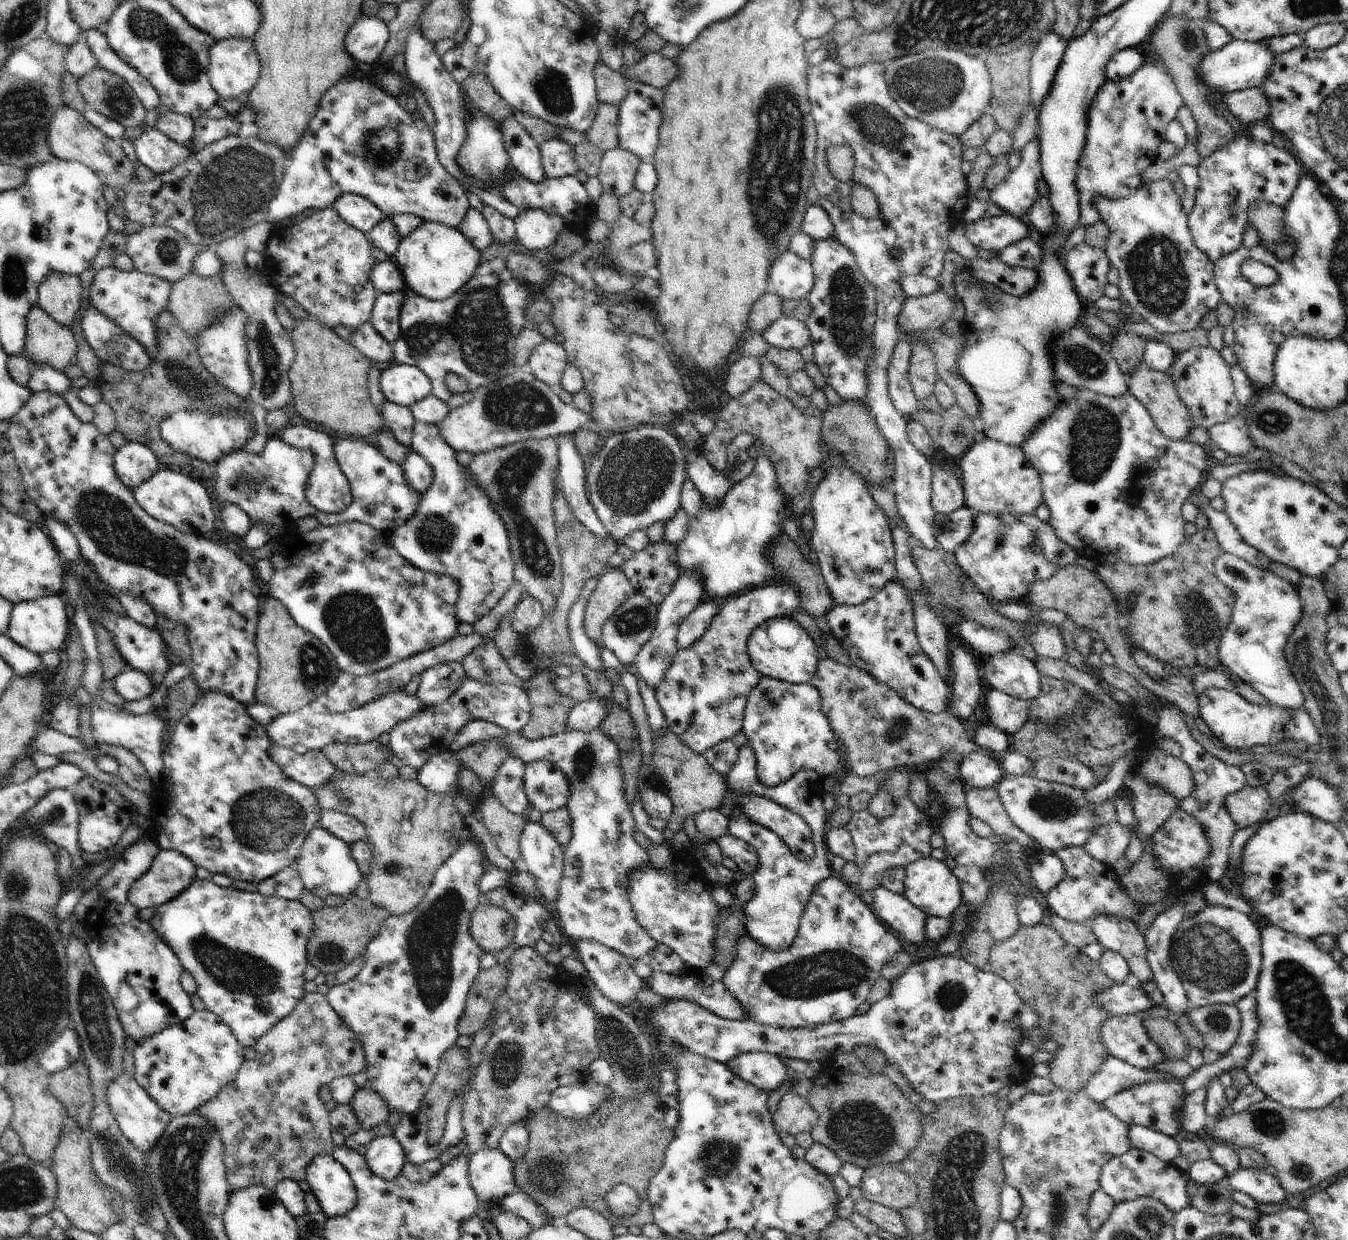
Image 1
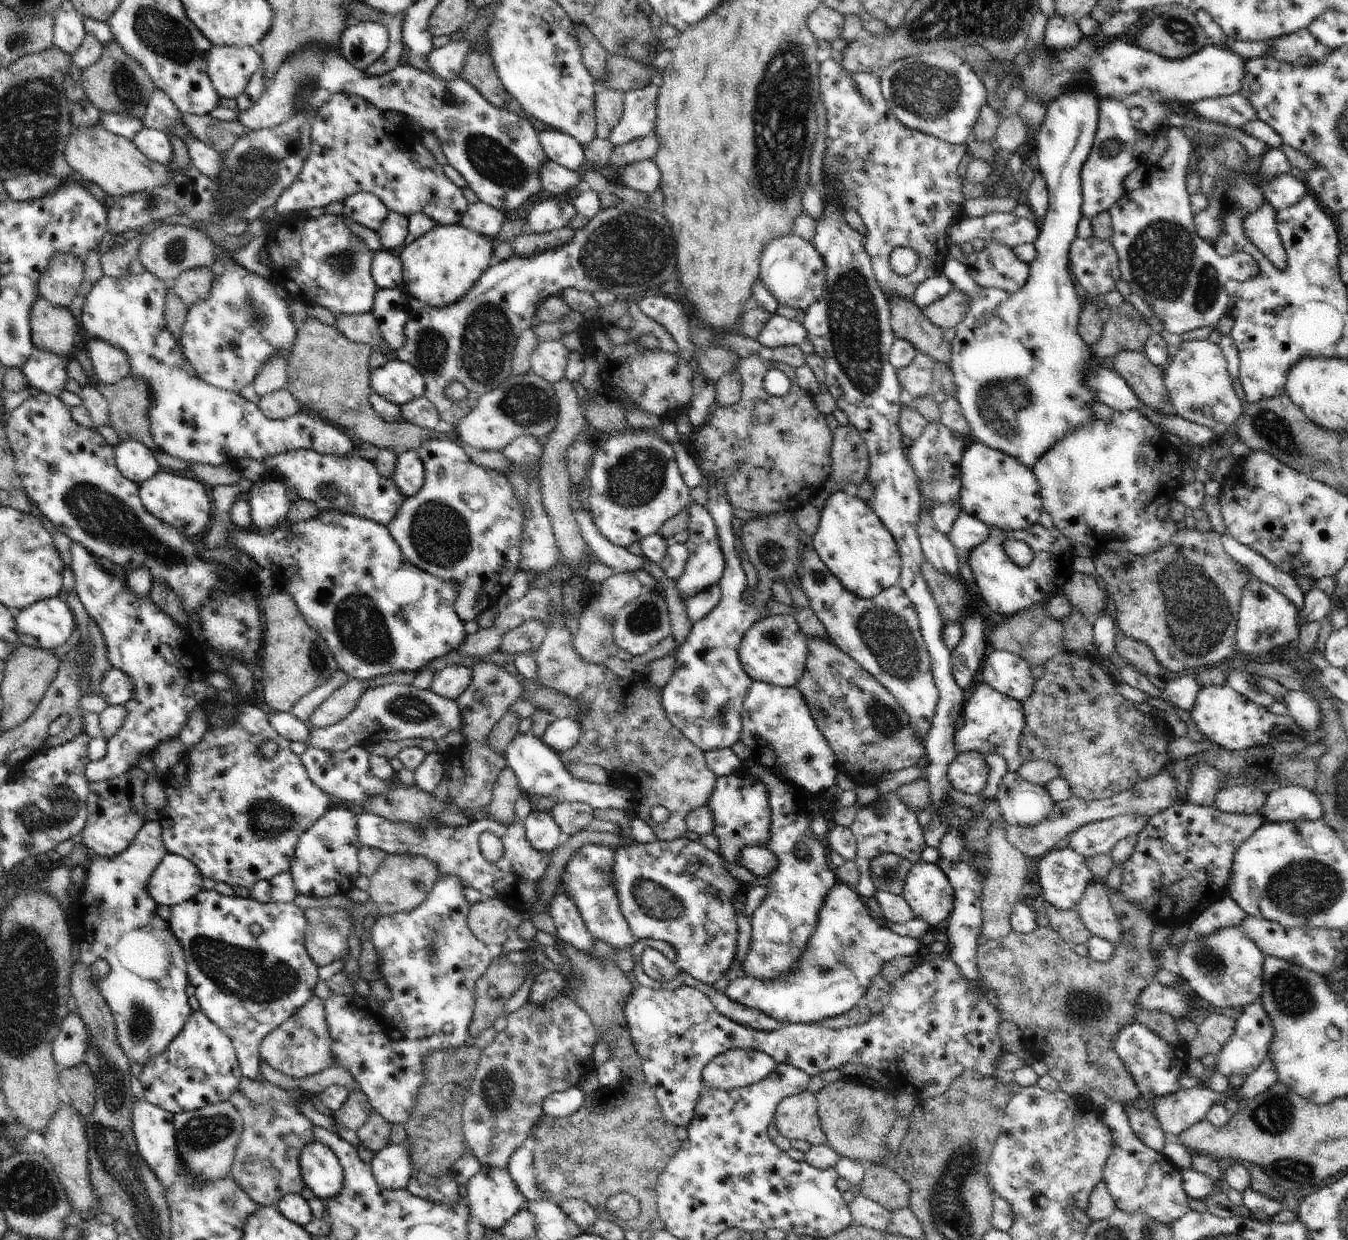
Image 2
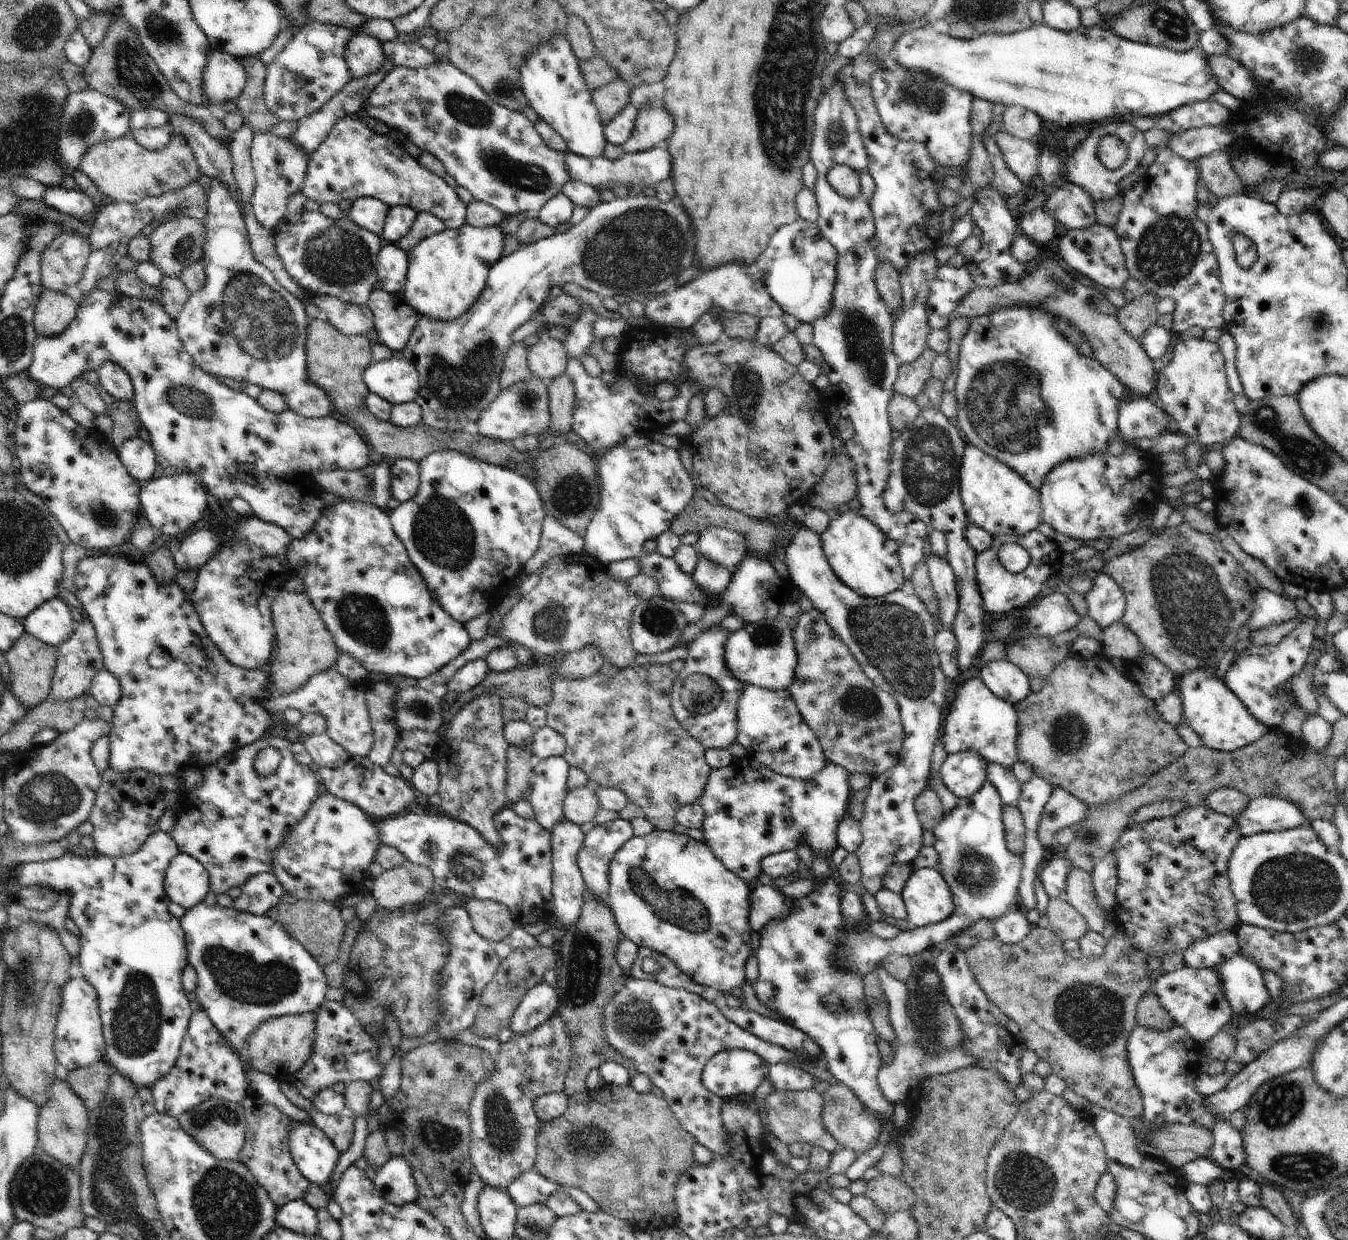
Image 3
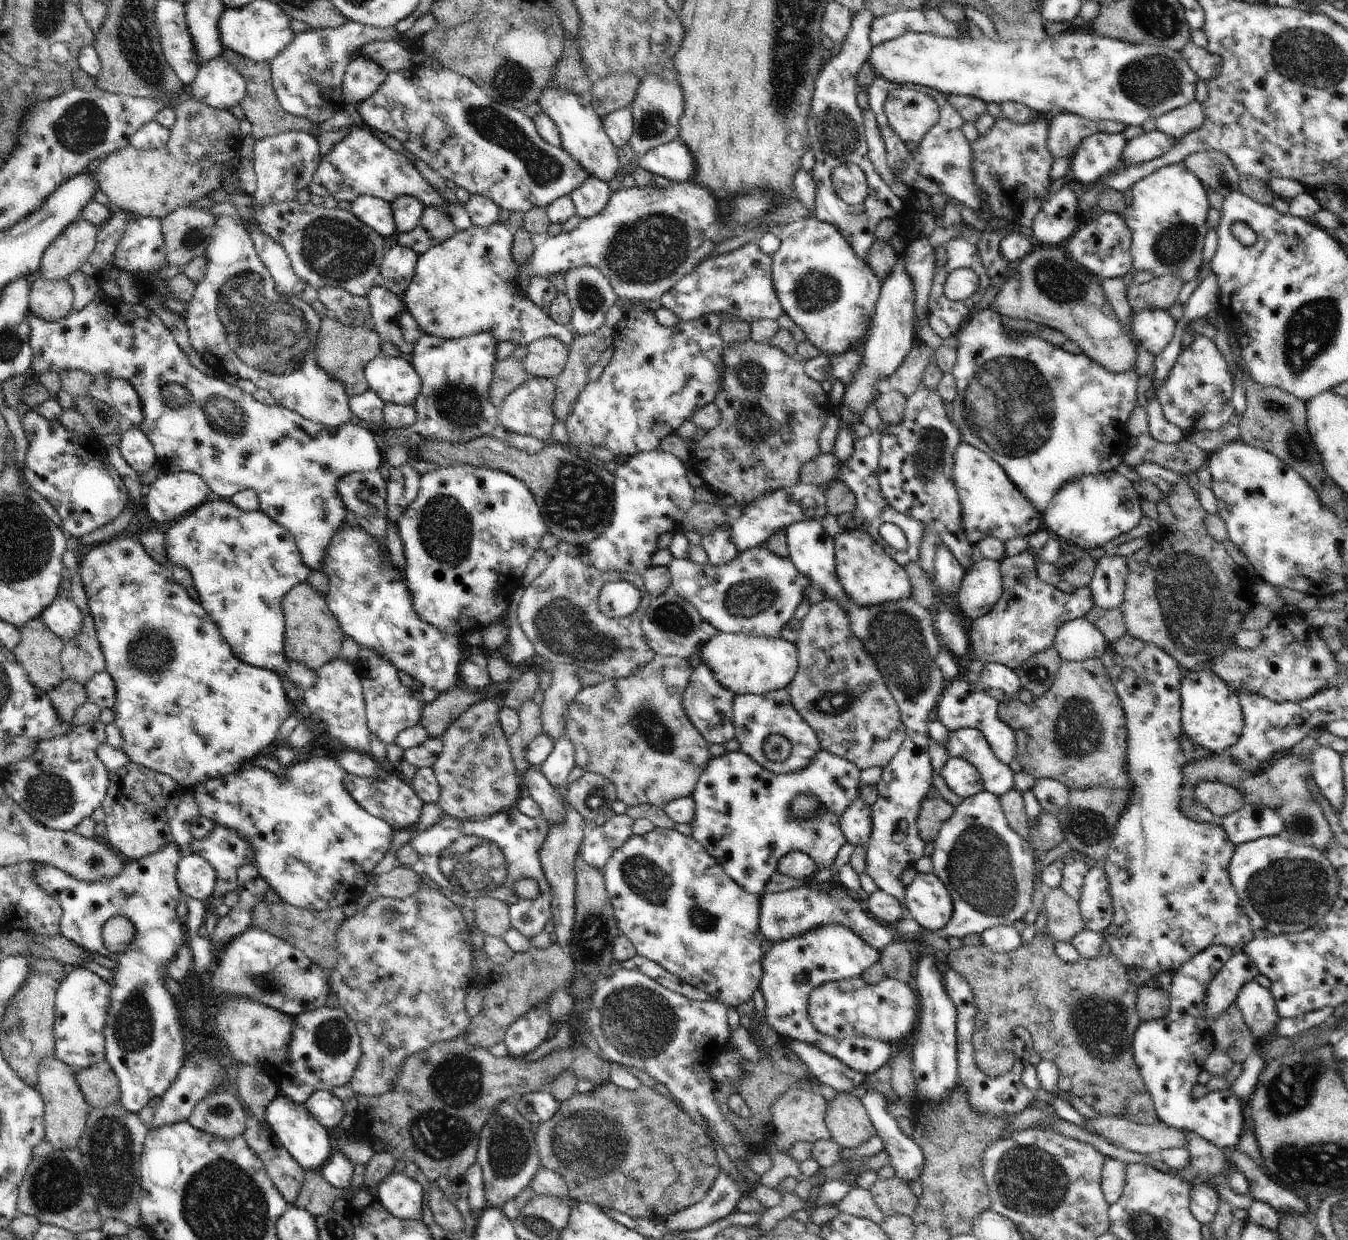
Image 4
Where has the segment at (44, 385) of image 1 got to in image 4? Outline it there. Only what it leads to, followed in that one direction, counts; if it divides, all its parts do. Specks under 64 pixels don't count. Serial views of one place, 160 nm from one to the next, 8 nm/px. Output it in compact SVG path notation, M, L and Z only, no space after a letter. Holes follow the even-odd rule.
M106 298L102 304L96 304L90 301L81 311L67 314L64 318L57 321L47 321L30 312L27 314L27 321L30 325L29 343L33 354L33 363L30 373L36 378L42 372L57 372L70 369L83 370L94 376L104 376L112 379L124 379L130 382L139 394L143 410L143 421L139 429L153 442L157 456L158 466L161 466L163 473L177 473L188 471L197 474L209 486L209 489L220 496L220 498L230 498L233 494L243 491L244 489L254 489L259 498L260 509L262 509L274 522L280 524L294 535L297 547L300 549L304 562L311 570L323 570L323 560L327 555L332 537L345 525L346 508L343 498L337 489L338 481L350 473L384 471L383 458L376 445L376 440L372 432L352 423L343 424L338 428L327 427L326 425L315 423L300 416L296 411L290 410L281 404L265 405L258 402L254 395L242 391L238 385L233 386L223 379L215 376L209 376L196 368L189 360L184 351L179 347L173 332L162 322L162 319L150 308L139 302L130 304L122 301L116 301L113 298Z

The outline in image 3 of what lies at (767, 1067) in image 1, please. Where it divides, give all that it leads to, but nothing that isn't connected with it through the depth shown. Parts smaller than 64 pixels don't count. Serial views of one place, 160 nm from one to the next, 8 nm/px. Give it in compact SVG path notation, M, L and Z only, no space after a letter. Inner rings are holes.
M726 1049L717 1052L703 1068L704 1086L721 1096L732 1099L754 1093L768 1074L765 1060L746 1049Z

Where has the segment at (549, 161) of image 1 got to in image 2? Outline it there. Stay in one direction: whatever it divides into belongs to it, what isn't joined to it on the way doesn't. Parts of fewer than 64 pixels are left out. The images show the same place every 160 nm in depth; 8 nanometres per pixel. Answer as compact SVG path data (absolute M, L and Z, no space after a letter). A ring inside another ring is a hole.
M554 129L542 130L539 141L550 161L573 171L580 170L584 149L573 136Z

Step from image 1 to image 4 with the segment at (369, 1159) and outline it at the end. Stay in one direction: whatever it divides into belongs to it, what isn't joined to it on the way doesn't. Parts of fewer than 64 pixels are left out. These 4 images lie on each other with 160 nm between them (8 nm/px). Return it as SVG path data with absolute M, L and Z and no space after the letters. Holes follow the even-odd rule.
M403 1172L388 1175L380 1183L377 1197L382 1206L399 1219L420 1221L423 1217L423 1186Z

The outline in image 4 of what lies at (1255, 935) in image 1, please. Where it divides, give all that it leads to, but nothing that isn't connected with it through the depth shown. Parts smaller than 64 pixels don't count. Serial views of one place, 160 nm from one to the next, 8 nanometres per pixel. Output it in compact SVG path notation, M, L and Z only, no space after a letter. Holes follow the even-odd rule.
M1254 980L1244 984L1235 1001L1242 1011L1246 1024L1256 1041L1262 1040L1274 1033L1276 1025L1282 1020L1281 1016L1277 1013L1277 1006L1272 993Z

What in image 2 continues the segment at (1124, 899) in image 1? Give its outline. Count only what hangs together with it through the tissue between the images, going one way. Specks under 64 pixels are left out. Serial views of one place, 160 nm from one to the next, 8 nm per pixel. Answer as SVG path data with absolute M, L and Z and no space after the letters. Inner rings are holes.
M1072 848L1054 849L1044 855L1038 864L1039 889L1047 905L1054 905L1057 909L1074 909L1084 894L1085 888L1095 880L1094 873L1085 863L1085 857Z

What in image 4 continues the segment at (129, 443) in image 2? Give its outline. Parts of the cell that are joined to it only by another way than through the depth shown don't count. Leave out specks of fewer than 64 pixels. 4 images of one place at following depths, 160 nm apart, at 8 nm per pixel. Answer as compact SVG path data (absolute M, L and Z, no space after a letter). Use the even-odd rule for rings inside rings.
M124 427L117 447L120 449L124 460L138 474L148 472L157 463L153 442L139 428Z

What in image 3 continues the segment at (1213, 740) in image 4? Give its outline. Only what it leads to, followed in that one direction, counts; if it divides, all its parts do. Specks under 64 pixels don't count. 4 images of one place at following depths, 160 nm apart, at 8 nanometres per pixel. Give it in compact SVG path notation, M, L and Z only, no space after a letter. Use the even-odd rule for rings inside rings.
M1217 667L1199 668L1179 677L1183 704L1183 720L1202 740L1202 745L1222 752L1232 752L1255 743L1270 729L1250 714L1246 705L1228 688L1225 679L1217 675Z

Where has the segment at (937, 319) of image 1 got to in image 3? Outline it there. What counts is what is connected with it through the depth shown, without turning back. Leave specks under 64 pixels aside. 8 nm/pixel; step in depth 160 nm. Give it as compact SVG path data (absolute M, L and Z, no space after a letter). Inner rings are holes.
M1044 259L1030 272L1026 272L1018 282L1004 283L998 288L974 286L953 313L953 319L960 316L973 319L1010 307L1044 309L1046 313L1068 321L1091 344L1092 358L1102 363L1117 380L1125 384L1130 393L1146 396L1154 390L1158 373L1154 368L1154 361L1145 354L1138 339L1119 325L1118 309L1103 292L1095 287L1084 286L1080 280L1064 270L1058 261Z

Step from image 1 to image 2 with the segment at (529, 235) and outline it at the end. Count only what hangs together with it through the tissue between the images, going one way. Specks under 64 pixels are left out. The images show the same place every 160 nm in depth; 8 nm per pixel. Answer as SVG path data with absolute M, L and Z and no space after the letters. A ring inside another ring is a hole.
M558 198L543 199L528 214L526 231L545 233L568 227L576 214L576 207L570 202Z

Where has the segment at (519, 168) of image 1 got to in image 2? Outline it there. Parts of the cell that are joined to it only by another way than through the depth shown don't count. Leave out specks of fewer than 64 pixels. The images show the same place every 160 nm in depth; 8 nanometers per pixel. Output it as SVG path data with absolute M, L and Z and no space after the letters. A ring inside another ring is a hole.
M548 161L541 166L540 180L543 190L550 194L562 194L571 188L585 187L584 178L580 172L564 168L554 161Z

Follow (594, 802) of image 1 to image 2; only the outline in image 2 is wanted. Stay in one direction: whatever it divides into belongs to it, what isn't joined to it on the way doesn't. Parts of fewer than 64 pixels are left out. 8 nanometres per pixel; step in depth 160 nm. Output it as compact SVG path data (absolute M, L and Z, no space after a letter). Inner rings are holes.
M388 683L366 689L356 708L341 721L323 729L311 728L308 746L312 744L319 749L345 751L354 745L367 746L384 739L425 739L432 745L435 740L446 736L452 730L461 732L461 724L460 709L455 701L434 691L416 688L413 684ZM586 844L573 852L568 860L561 882L563 891L576 903L581 917L592 936L607 942L616 950L632 947L637 938L630 930L627 919L620 910L614 886L613 868L616 849L602 844Z

